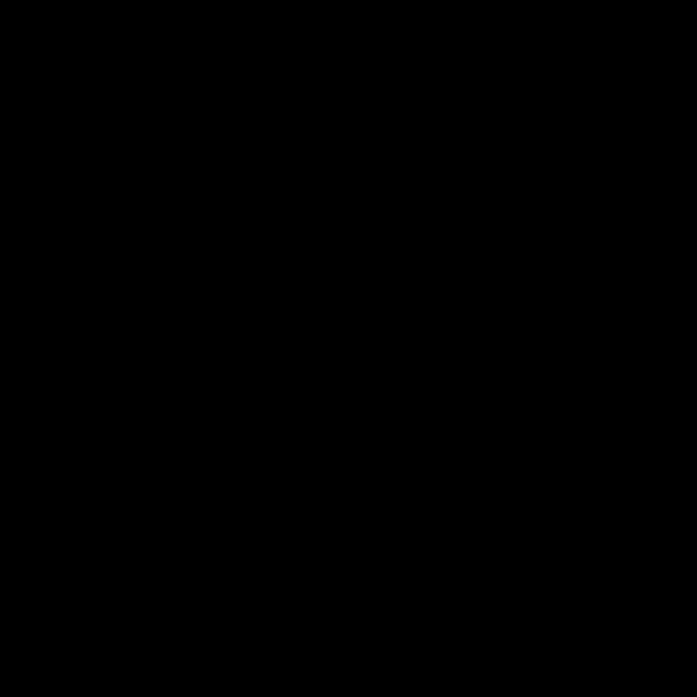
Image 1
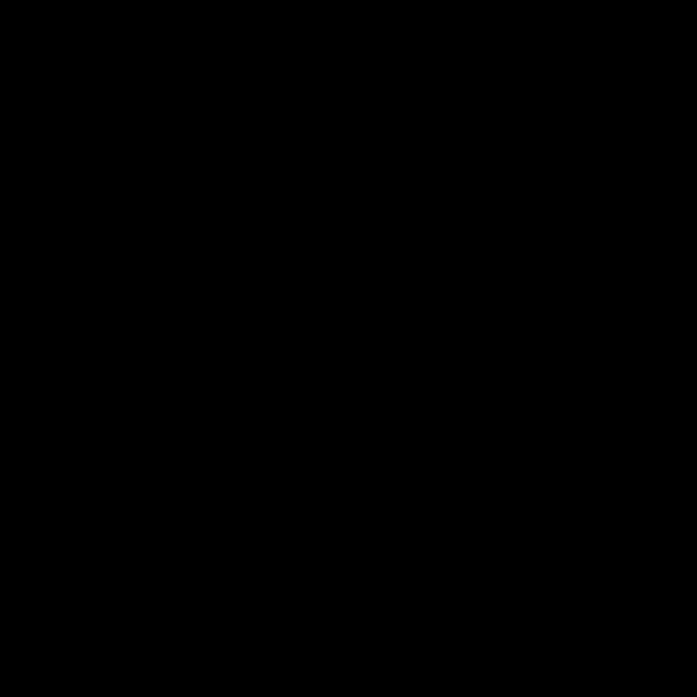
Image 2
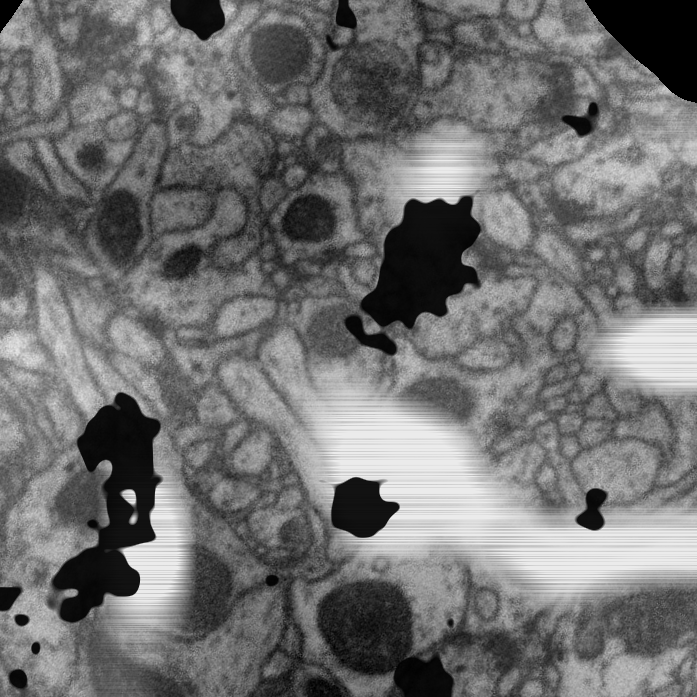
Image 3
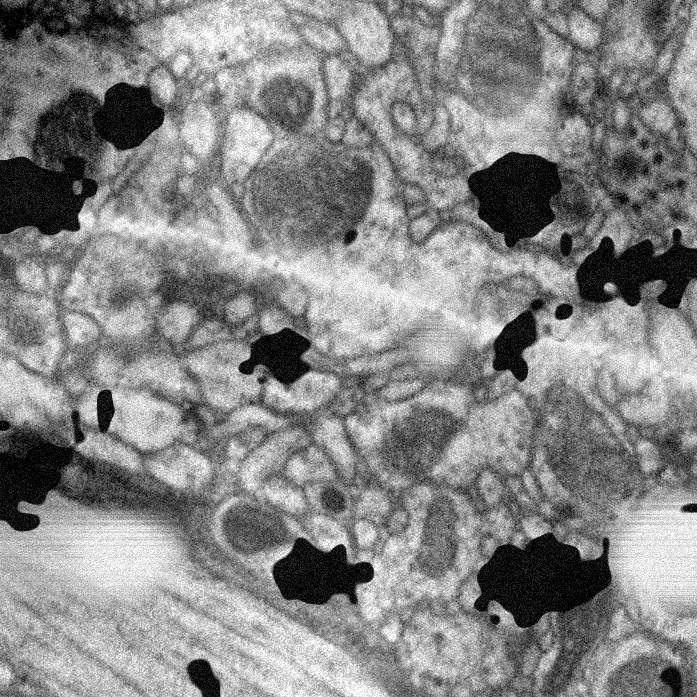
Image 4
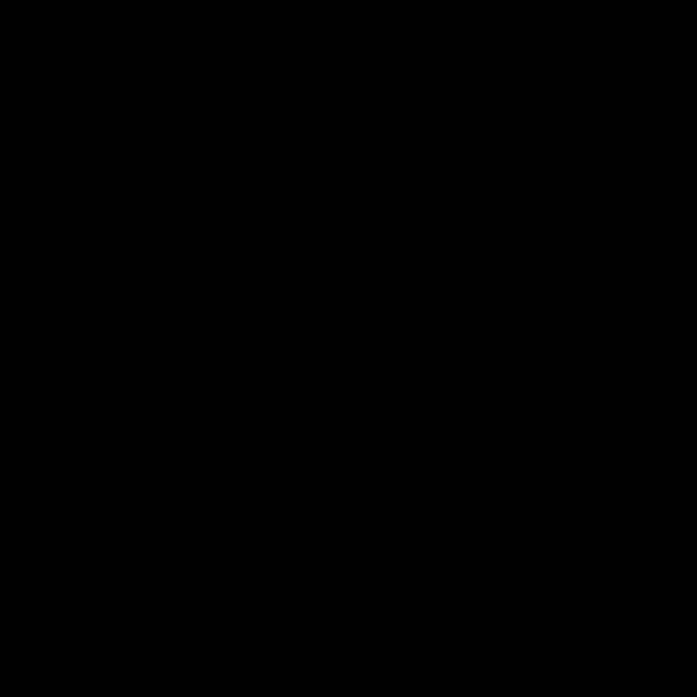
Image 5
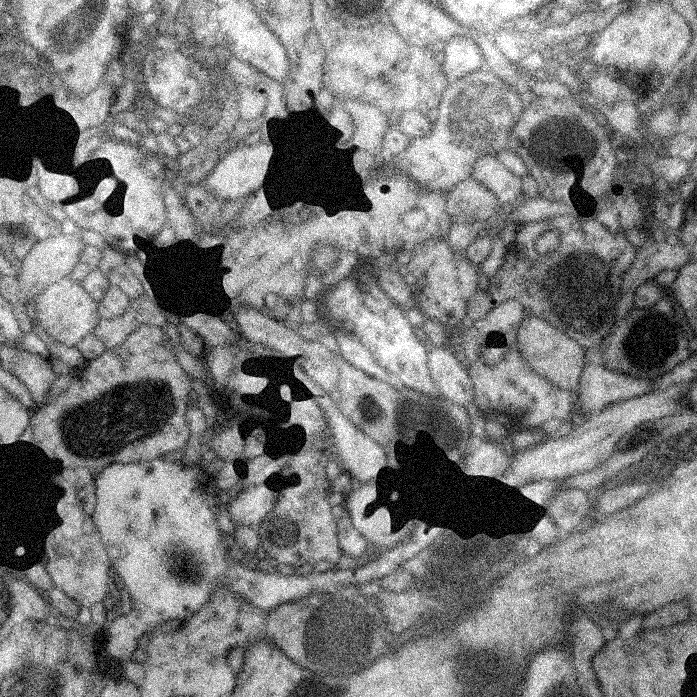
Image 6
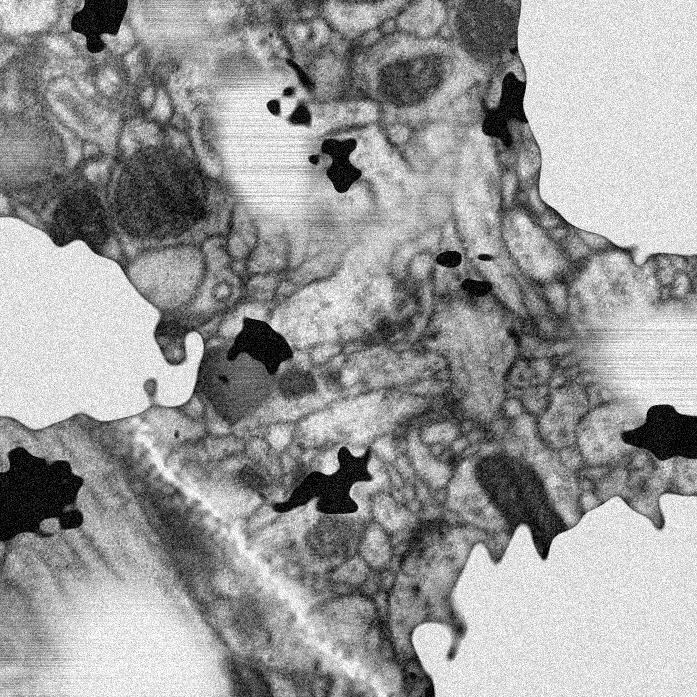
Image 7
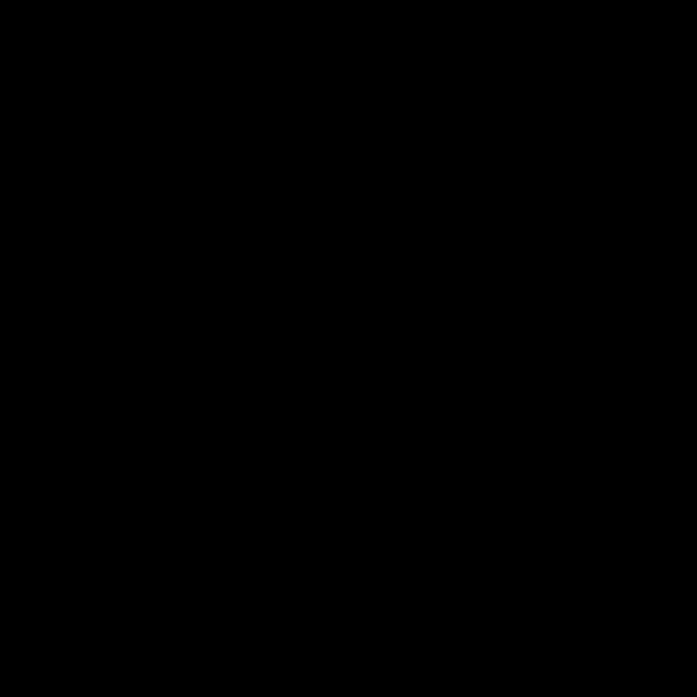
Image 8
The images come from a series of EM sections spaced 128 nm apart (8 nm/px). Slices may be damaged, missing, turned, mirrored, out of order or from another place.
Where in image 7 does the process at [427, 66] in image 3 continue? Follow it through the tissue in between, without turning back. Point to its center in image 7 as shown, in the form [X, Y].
[351, 20]

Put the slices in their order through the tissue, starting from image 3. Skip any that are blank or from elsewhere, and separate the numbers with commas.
3, 6, 7, 4

